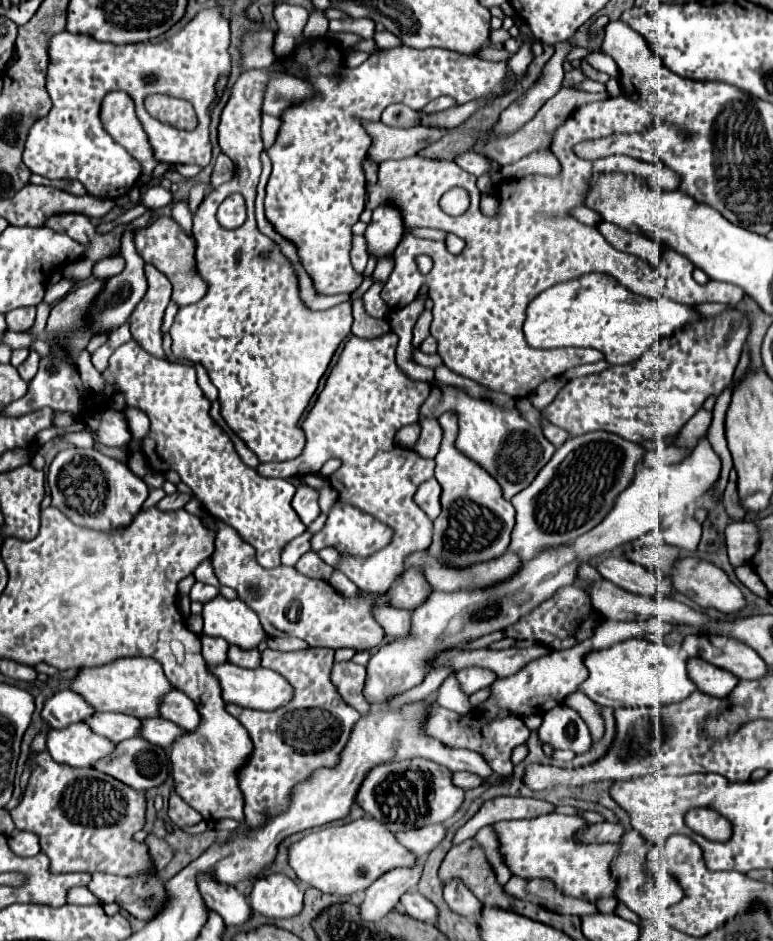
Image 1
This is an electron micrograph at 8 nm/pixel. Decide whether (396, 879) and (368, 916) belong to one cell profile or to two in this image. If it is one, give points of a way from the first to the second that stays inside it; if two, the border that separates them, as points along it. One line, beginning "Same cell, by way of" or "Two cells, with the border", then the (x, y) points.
Same cell, by way of (383, 898)

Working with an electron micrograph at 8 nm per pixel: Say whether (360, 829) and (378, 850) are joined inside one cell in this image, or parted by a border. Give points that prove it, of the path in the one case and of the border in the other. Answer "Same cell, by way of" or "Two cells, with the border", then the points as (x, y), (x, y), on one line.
Same cell, by way of (371, 839)

